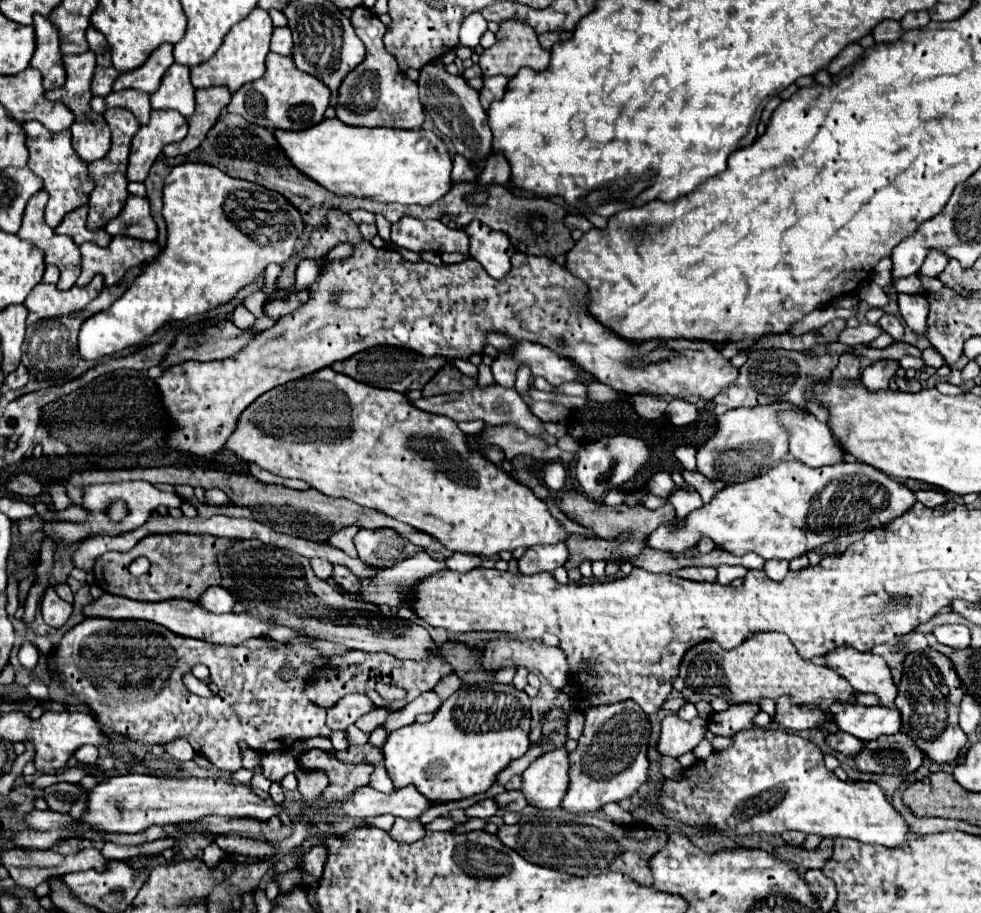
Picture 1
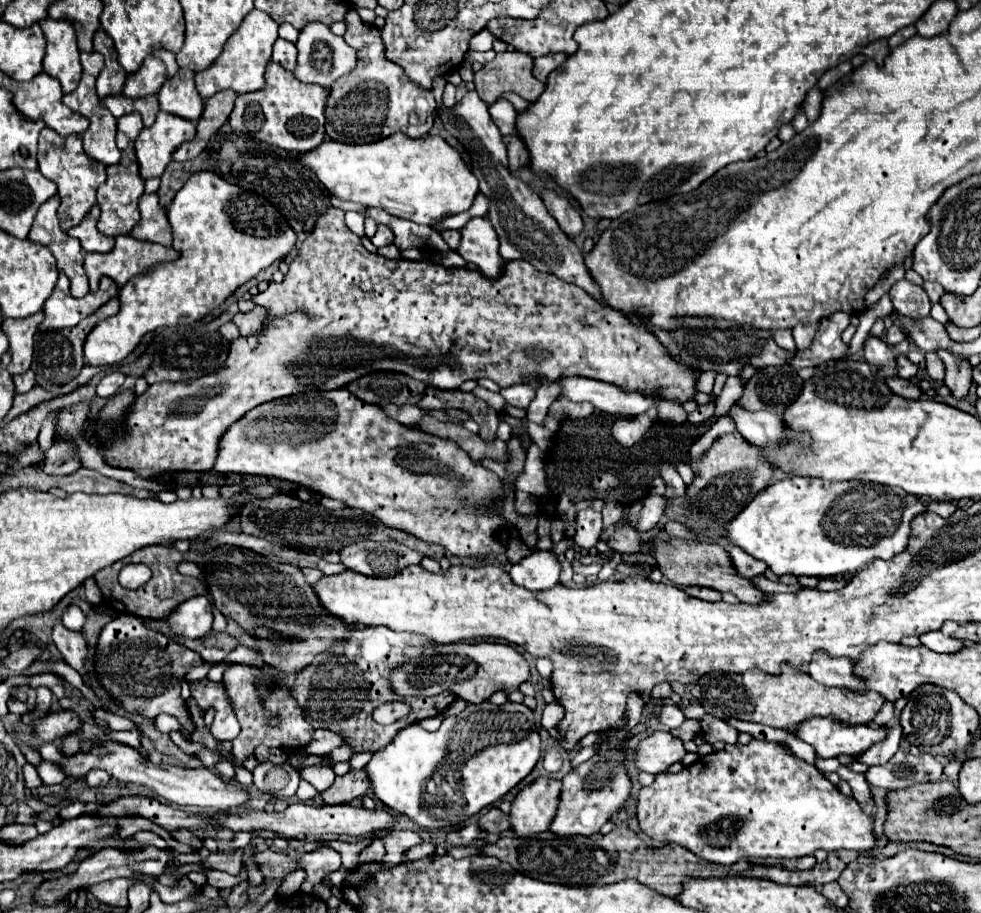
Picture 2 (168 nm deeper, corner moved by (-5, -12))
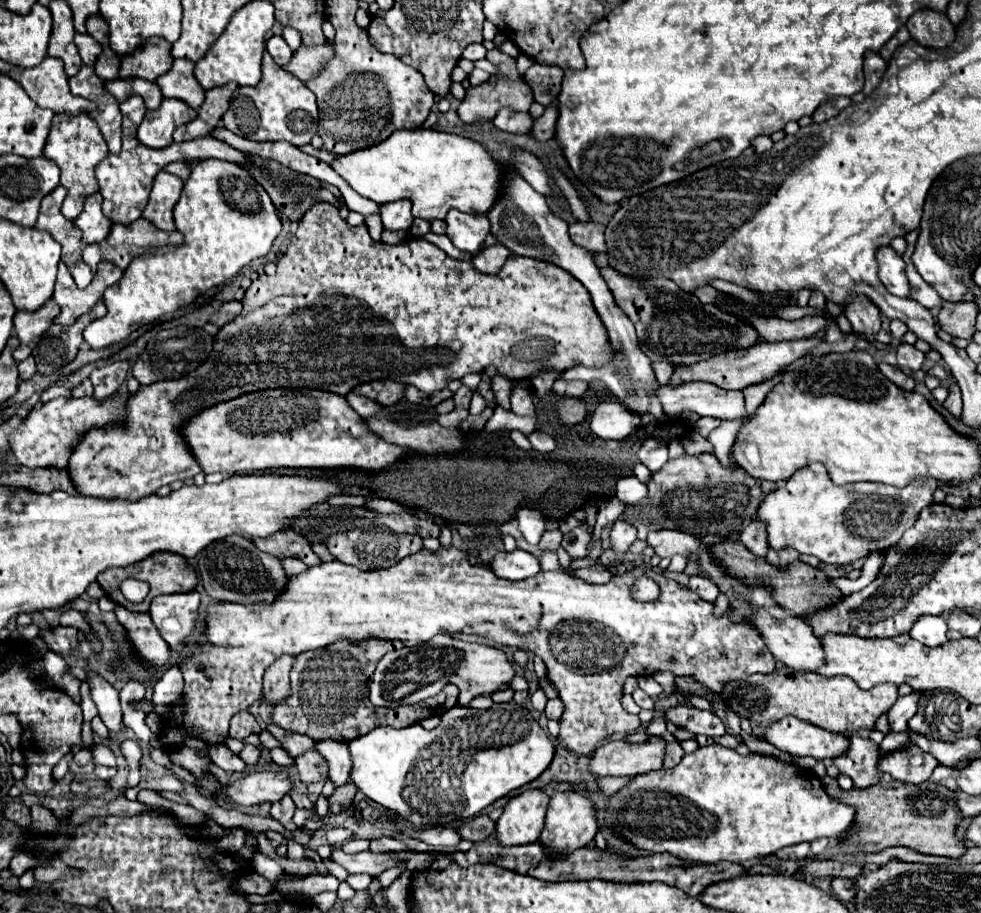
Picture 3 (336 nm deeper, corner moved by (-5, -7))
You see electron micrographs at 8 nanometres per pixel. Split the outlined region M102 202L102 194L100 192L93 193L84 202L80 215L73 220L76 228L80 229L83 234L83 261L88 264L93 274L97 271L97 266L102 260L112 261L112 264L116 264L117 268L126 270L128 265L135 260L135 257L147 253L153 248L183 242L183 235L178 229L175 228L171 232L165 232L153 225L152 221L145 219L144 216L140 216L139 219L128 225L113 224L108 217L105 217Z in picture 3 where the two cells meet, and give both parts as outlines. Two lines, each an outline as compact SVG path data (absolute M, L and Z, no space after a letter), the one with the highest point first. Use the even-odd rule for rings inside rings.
M100 192L93 193L84 202L80 215L73 220L74 225L83 234L83 244L104 241L113 225L102 210L103 197Z
M140 216L139 219L128 225L113 224L110 233L108 233L104 241L85 244L83 246L83 261L85 261L85 264L88 264L93 274L97 271L97 266L102 260L112 261L112 264L116 264L117 268L126 270L128 265L135 260L135 257L139 257L143 253L147 253L153 248L181 244L182 242L183 235L178 229L175 228L171 232L165 232L153 225L152 221L148 221L144 216Z

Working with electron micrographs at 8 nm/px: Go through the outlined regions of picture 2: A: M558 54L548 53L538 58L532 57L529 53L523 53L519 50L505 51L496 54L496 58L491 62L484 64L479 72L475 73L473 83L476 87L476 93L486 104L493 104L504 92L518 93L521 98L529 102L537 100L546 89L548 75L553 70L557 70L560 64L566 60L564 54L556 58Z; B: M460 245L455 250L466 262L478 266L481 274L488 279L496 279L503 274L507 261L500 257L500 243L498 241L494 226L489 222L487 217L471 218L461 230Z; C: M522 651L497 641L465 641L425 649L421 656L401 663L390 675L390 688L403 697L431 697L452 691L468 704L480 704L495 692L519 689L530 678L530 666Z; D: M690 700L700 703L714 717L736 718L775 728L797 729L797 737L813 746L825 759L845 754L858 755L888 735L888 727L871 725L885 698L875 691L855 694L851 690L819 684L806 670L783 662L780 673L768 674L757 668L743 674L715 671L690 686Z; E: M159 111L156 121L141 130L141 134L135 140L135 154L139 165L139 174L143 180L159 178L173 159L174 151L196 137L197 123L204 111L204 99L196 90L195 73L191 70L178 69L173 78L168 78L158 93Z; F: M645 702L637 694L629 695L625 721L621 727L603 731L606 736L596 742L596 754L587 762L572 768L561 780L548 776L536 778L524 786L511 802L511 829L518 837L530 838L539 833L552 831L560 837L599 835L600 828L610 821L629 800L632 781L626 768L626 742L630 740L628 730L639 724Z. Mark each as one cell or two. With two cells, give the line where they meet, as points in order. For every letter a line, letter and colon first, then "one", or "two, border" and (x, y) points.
A: two, border (535, 58), (532, 73), (544, 82)
B: one
C: one
D: two, border (870, 723), (844, 724), (831, 716), (815, 716), (806, 718), (796, 728)
E: two, border (159, 111), (163, 110), (179, 115), (195, 124)
F: two, border (561, 781), (559, 803), (556, 807), (556, 813), (548, 826), (549, 829)

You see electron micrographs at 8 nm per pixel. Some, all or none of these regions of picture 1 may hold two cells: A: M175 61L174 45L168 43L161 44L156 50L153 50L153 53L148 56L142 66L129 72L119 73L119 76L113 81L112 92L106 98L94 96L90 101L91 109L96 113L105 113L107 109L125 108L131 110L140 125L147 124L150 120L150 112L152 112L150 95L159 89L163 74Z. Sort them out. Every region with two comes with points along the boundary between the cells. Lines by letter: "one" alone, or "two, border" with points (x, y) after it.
A: two, border (112, 91), (134, 88), (149, 95)

